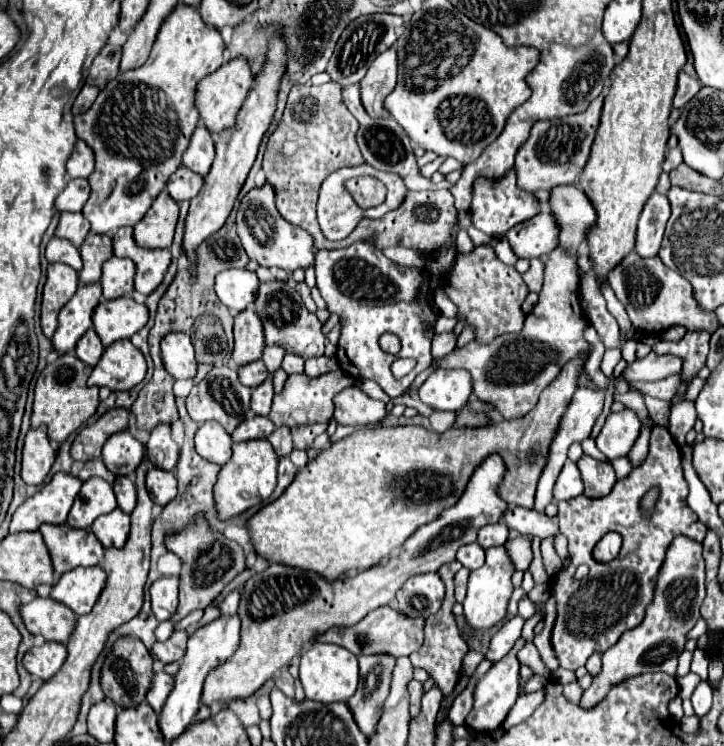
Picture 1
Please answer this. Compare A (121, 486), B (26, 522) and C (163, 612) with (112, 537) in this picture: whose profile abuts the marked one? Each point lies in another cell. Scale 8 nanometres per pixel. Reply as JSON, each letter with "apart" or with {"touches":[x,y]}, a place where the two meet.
{"A":{"touches":[123,511]},"B":"apart","C":"apart"}

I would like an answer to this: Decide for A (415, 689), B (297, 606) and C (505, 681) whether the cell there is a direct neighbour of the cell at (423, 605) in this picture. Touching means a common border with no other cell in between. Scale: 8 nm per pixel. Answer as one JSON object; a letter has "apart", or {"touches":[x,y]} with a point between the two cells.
{"A":"apart","B":{"touches":[408,578]},"C":"apart"}

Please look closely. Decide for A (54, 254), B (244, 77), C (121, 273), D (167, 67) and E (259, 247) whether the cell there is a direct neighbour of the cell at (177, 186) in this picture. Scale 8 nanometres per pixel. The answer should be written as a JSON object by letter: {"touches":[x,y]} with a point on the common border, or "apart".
{"A":"apart","B":"apart","C":"apart","D":{"touches":[170,176]},"E":"apart"}

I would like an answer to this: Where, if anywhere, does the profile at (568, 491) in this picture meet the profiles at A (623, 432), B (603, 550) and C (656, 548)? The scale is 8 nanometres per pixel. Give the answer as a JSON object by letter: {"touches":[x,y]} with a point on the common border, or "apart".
{"A":"apart","B":"apart","C":{"touches":[570,498]}}

